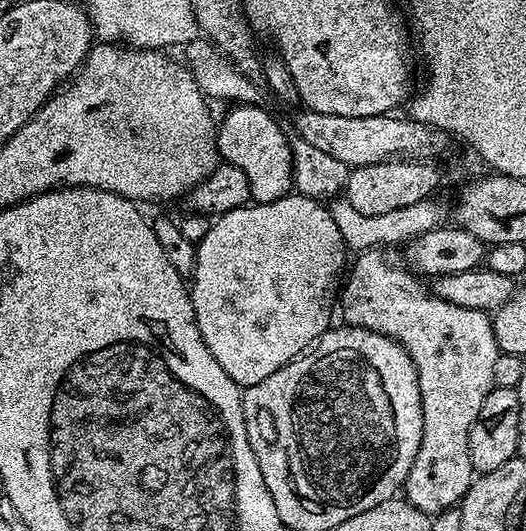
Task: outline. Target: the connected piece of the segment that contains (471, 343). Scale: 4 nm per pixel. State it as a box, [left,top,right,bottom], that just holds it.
[339,247,499,515]

